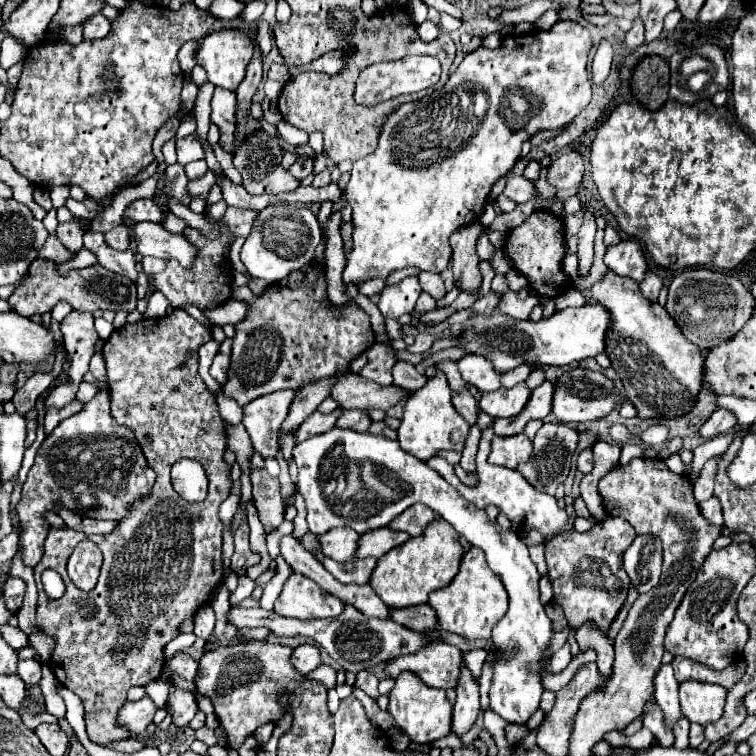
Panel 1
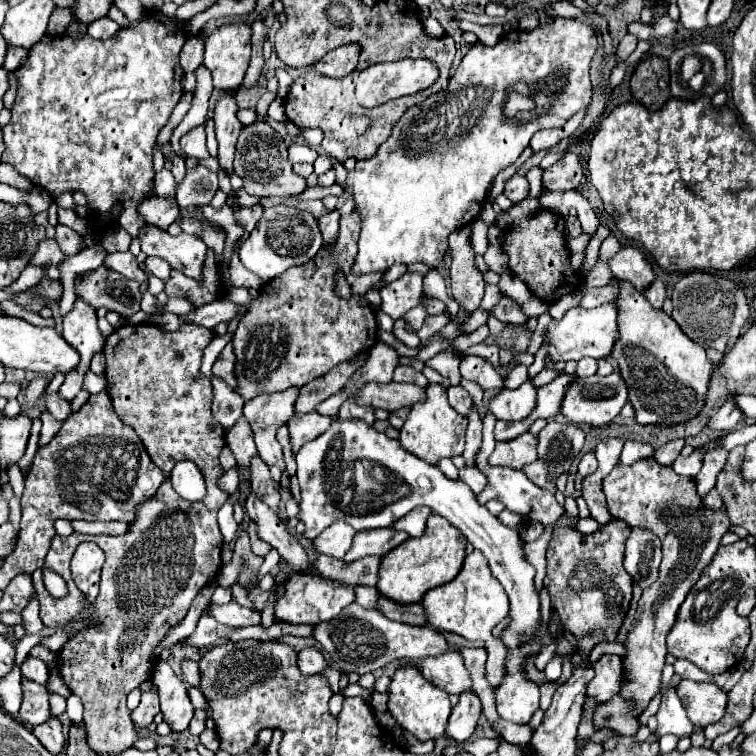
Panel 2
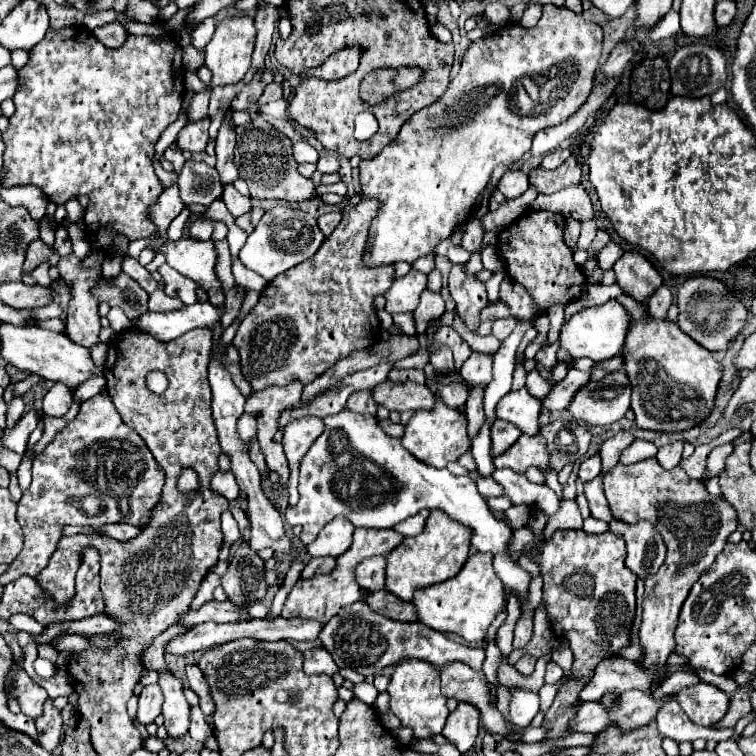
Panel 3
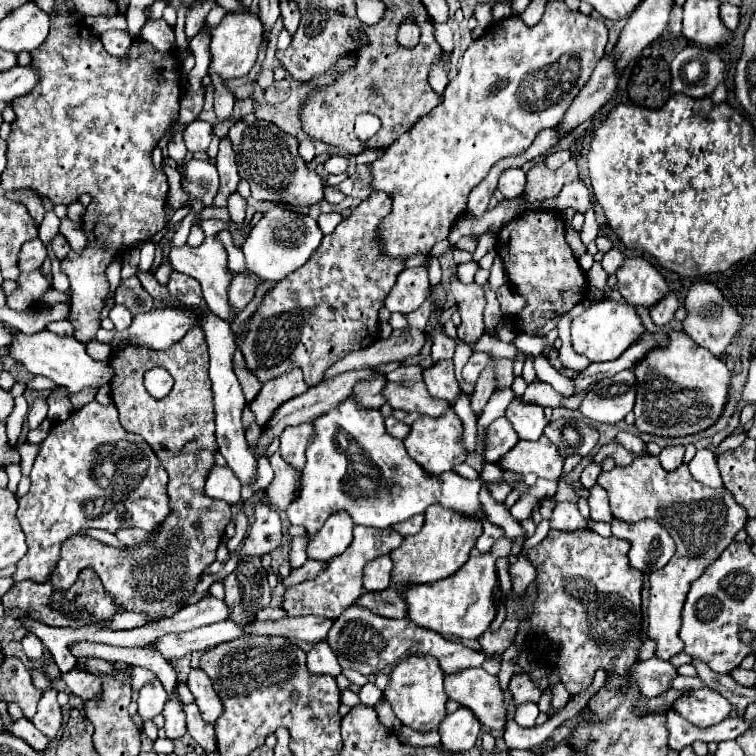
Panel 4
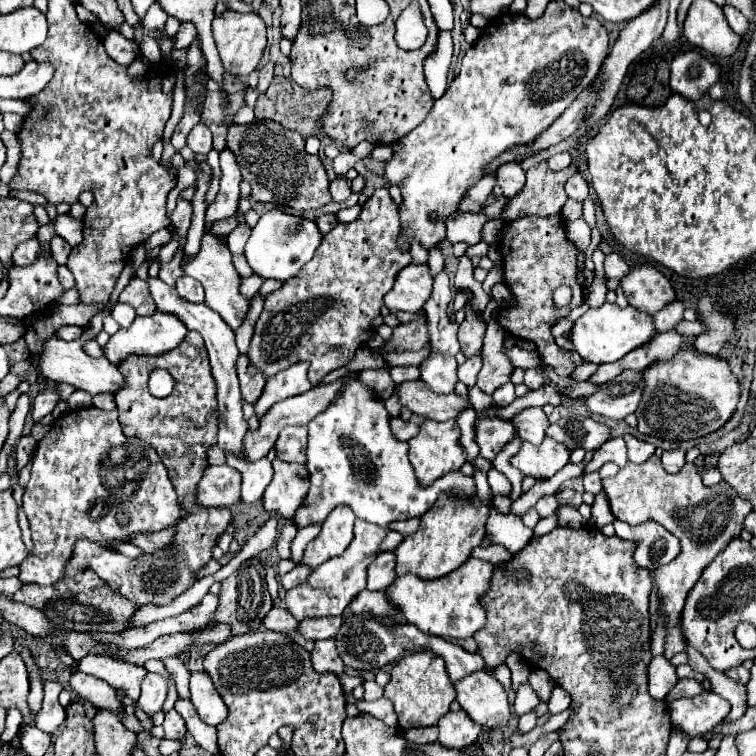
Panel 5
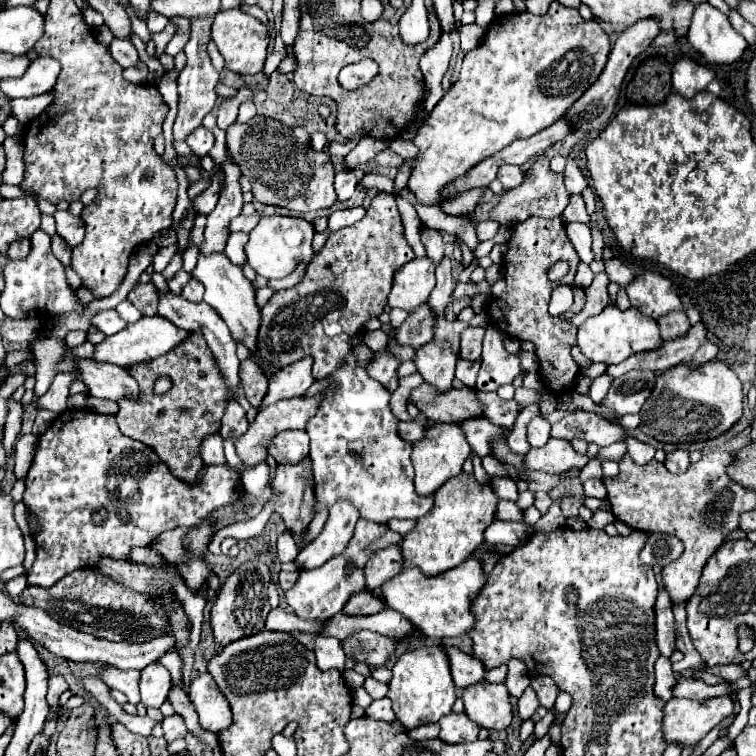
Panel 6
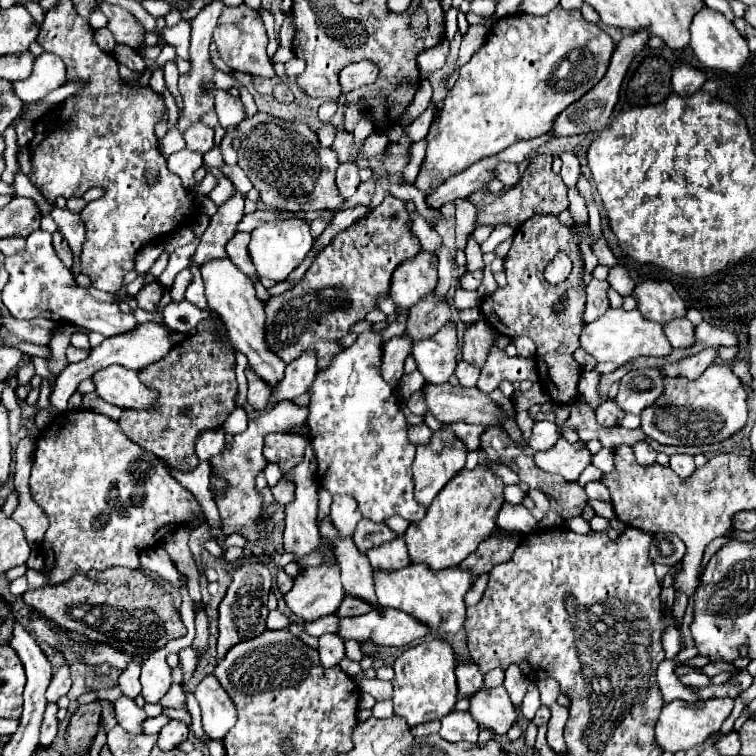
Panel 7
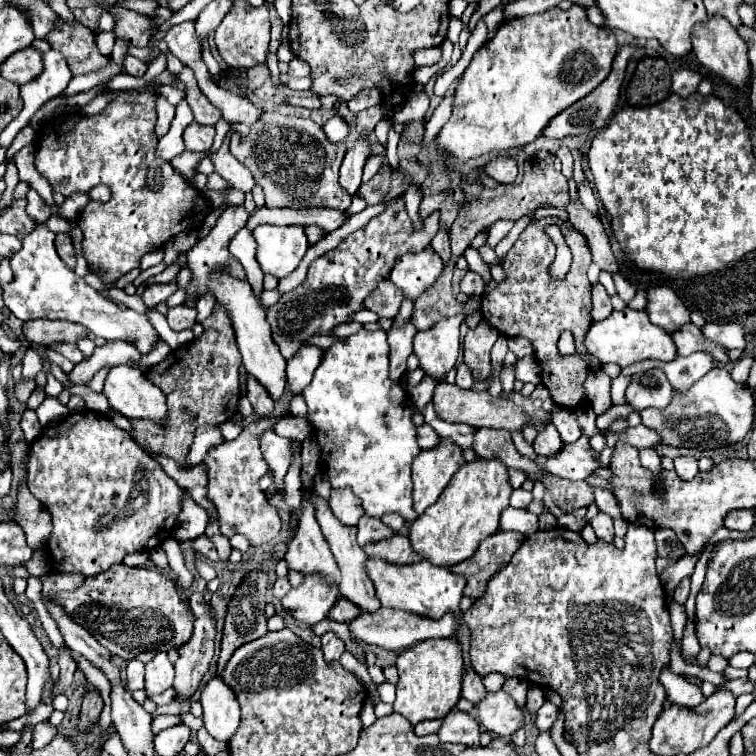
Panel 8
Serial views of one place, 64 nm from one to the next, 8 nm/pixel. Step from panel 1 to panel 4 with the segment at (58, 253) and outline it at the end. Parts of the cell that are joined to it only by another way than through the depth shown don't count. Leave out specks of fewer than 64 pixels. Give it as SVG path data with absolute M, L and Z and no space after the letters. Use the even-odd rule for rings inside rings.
M40 238L30 240L22 246L22 252L20 252L20 270L22 272L38 270L44 260L46 260L46 246L42 244Z

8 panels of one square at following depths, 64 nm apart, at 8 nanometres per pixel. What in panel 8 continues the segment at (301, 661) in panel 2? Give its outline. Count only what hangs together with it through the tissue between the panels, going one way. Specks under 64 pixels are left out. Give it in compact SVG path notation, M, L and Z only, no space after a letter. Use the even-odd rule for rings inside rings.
M326 632L322 636L322 652L324 652L324 660L326 662L334 662L342 656L344 652L344 642L334 634L334 632Z

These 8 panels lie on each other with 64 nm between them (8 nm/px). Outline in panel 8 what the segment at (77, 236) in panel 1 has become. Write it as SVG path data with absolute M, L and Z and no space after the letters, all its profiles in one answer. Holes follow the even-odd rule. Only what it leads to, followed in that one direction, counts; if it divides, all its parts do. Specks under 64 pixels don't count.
M56 234L56 250L58 250L58 256L64 260L64 264L68 268L76 266L74 248L72 248L72 240L70 240L68 234Z

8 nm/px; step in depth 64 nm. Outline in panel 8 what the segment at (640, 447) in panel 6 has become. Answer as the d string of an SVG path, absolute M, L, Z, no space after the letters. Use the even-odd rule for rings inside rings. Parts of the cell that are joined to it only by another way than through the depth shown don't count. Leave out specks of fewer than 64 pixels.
M644 448L644 450L640 450L640 462L642 462L642 466L644 468L648 468L648 470L652 470L654 474L658 474L660 470L662 470L662 466L660 466L660 456L650 448Z

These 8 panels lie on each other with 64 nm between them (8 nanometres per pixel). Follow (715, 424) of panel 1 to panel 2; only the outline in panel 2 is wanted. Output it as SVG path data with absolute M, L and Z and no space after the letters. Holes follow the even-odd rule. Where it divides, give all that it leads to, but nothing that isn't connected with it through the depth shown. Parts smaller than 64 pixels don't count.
M726 400L724 406L714 414L714 418L708 422L708 428L712 430L720 430L720 432L730 432L734 430L734 426L742 420L742 414L740 410L730 402Z

